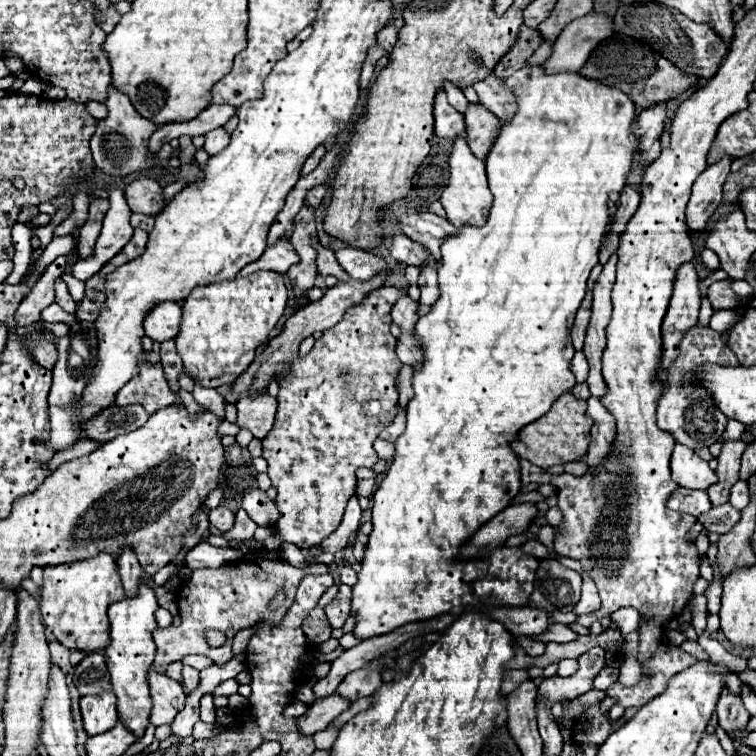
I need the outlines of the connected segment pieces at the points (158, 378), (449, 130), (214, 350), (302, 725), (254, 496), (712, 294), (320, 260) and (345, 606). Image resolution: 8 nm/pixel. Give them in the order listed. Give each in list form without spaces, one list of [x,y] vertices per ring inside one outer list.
[[[143,363],[137,377],[133,377],[115,399],[115,405],[131,405],[139,403],[149,413],[155,413],[157,409],[169,407],[175,399],[175,393],[171,391],[161,365]]]
[[[439,91],[435,97],[435,135],[451,141],[455,137],[465,137],[463,115],[449,105],[445,91]]]
[[[271,271],[193,289],[183,303],[181,331],[175,339],[185,373],[201,387],[233,385],[255,359],[257,347],[267,343],[271,329],[285,313],[285,305],[285,279]]]
[[[337,693],[331,697],[325,697],[323,701],[315,701],[305,715],[301,715],[297,719],[297,727],[303,735],[315,735],[317,731],[323,731],[335,717],[339,717],[343,713],[343,709],[347,709],[347,699],[339,697]]]
[[[253,489],[245,493],[243,497],[243,509],[247,515],[259,525],[259,527],[269,527],[275,525],[279,519],[279,509],[275,501],[271,501],[261,489]]]
[[[725,279],[725,281],[717,281],[709,287],[709,301],[713,305],[713,311],[719,311],[719,309],[735,309],[737,307],[737,295],[733,293],[731,289],[731,279]]]
[[[319,243],[313,245],[313,247],[317,251],[317,261],[315,263],[317,263],[317,273],[319,275],[333,275],[339,281],[351,281],[351,277],[347,275],[347,271],[337,263],[337,257],[335,257],[333,249],[325,249]]]
[[[339,585],[339,593],[335,599],[325,607],[325,615],[329,619],[329,625],[333,629],[339,629],[345,625],[345,619],[349,617],[349,599],[351,599],[351,587],[349,585]]]

